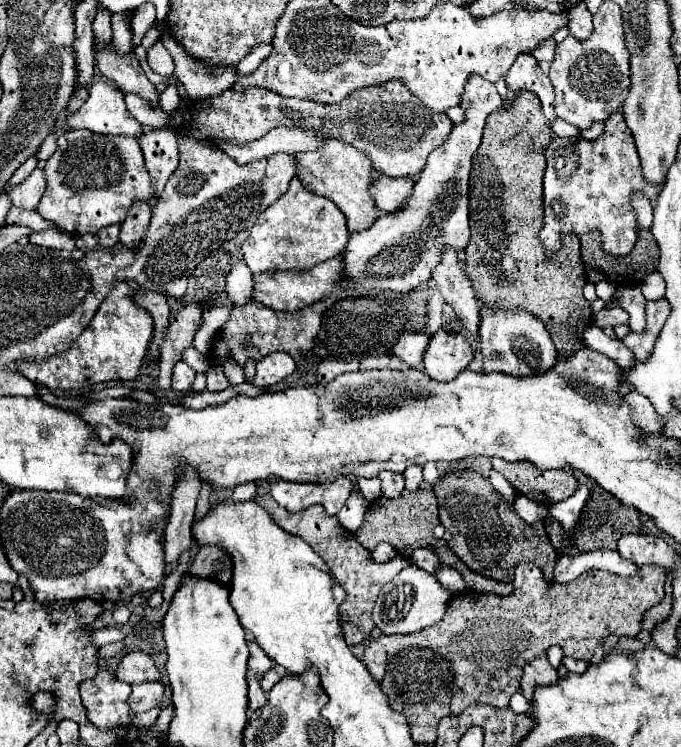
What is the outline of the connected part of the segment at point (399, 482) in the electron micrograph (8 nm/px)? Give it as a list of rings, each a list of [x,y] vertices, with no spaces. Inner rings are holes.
[[[382,472],[378,476],[382,480],[382,494],[388,498],[398,498],[404,490],[404,476],[394,472]]]

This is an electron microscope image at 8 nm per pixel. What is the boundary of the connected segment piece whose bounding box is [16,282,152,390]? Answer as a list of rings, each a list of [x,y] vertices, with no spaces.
[[[114,282],[88,328],[84,328],[66,352],[60,352],[42,364],[18,360],[16,370],[34,384],[48,386],[50,390],[80,390],[110,380],[134,380],[140,372],[150,338],[152,316],[148,316],[148,312],[140,312],[140,308],[132,304],[130,286],[126,282]]]

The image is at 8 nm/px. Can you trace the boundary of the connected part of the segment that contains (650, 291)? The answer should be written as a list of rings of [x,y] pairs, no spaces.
[[[658,271],[644,276],[639,286],[646,300],[664,298],[664,280],[662,280],[662,276],[658,274]]]

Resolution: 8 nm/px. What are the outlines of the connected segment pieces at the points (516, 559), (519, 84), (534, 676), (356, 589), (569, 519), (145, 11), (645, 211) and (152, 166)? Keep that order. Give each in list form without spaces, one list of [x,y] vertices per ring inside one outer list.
[[[472,470],[448,472],[438,478],[434,492],[440,504],[440,522],[452,534],[448,548],[470,570],[498,582],[512,582],[514,568],[520,562],[532,562],[542,570],[544,580],[552,580],[558,556],[548,540],[542,522],[524,522],[516,514],[514,506],[510,502],[504,502],[502,496],[492,488],[486,476]]]
[[[520,54],[512,68],[506,74],[506,86],[510,92],[532,92],[538,96],[544,116],[552,122],[556,120],[554,112],[554,88],[548,80],[548,76],[540,70],[536,58],[532,54]]]
[[[540,656],[524,666],[522,680],[520,680],[522,694],[528,702],[532,702],[532,692],[538,684],[554,684],[556,680],[558,680],[558,672],[550,666],[550,662],[544,656]]]
[[[270,494],[258,496],[256,502],[272,516],[272,520],[286,532],[300,536],[304,542],[308,542],[318,556],[328,564],[330,574],[334,576],[334,580],[344,588],[346,592],[346,600],[340,606],[340,622],[342,622],[342,632],[346,638],[348,646],[360,644],[364,640],[370,638],[370,632],[374,630],[374,622],[370,618],[374,602],[378,598],[378,592],[382,590],[384,584],[388,584],[404,566],[408,566],[408,560],[404,556],[394,556],[390,562],[384,564],[376,564],[370,556],[370,552],[366,548],[362,548],[362,544],[354,538],[352,532],[348,532],[346,528],[340,526],[336,516],[328,516],[324,512],[322,506],[310,506],[306,510],[300,512],[288,512],[284,510],[280,504],[276,504],[276,500]]]
[[[580,484],[570,498],[550,504],[550,506],[546,506],[546,510],[554,520],[558,520],[564,526],[564,530],[572,530],[572,524],[576,524],[586,498],[588,498],[588,488]]]
[[[142,4],[136,12],[133,12],[131,20],[133,46],[141,44],[142,38],[148,32],[148,28],[154,24],[154,20],[156,20],[154,4]]]
[[[642,196],[634,198],[634,208],[636,208],[636,218],[638,218],[640,228],[650,228],[652,226],[652,204],[650,204],[650,200],[644,200]]]
[[[170,128],[142,132],[138,136],[142,154],[146,158],[146,168],[154,180],[156,194],[164,190],[170,174],[176,170],[178,164],[178,140]]]

